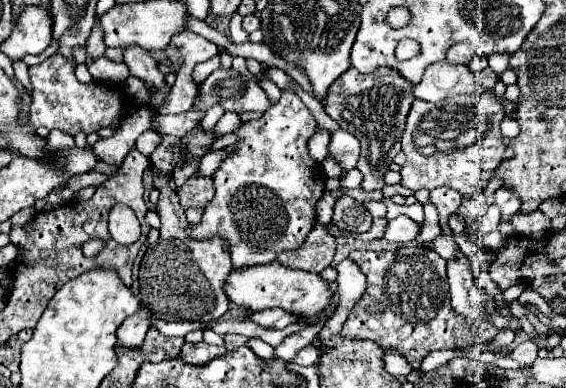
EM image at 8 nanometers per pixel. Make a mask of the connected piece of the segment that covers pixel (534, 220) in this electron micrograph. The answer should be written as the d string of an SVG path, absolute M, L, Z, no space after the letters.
M538 209L532 213L516 213L510 217L510 223L524 237L544 237L544 233L550 233L550 219Z

